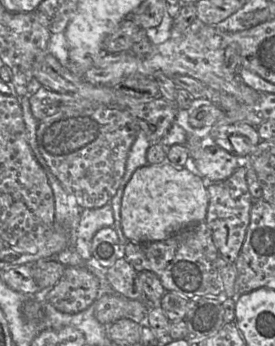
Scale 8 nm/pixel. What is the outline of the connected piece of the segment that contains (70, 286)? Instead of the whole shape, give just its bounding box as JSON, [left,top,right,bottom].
[34,266,98,314]

